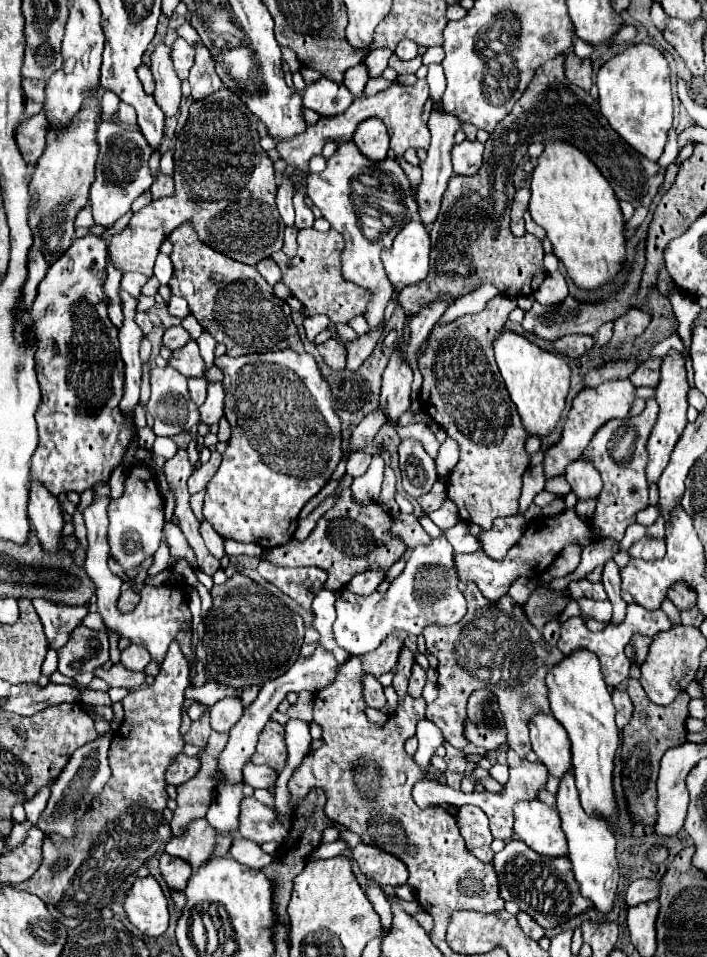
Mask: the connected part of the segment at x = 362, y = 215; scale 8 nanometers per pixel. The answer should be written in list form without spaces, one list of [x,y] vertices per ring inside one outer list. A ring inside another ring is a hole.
[[[347,141],[339,145],[335,155],[327,161],[327,169],[323,173],[311,173],[307,177],[307,185],[309,199],[321,209],[331,227],[345,239],[345,247],[341,251],[341,275],[347,281],[371,291],[369,309],[365,309],[363,315],[371,333],[383,327],[385,307],[393,293],[393,285],[383,273],[379,255],[383,249],[391,247],[395,235],[417,213],[417,203],[411,195],[409,181],[397,161],[385,159],[381,163],[373,163],[357,151],[353,141]]]

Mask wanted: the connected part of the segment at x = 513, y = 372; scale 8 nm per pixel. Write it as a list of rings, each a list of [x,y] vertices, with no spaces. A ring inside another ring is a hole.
[[[511,331],[499,333],[495,341],[495,359],[501,369],[501,377],[505,381],[509,397],[521,415],[527,435],[549,435],[561,419],[561,413],[565,409],[565,397],[569,391],[569,367],[565,359],[539,349],[525,337]]]

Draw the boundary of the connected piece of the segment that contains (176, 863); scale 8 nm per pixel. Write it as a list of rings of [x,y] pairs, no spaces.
[[[163,853],[159,859],[159,869],[161,869],[163,881],[169,885],[169,889],[183,891],[187,887],[187,881],[191,877],[191,867],[183,859]]]

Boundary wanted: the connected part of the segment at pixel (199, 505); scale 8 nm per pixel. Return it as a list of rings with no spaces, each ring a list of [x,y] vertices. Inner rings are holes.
[[[205,489],[190,497],[191,508],[193,510],[195,517],[200,523],[204,521],[204,517],[202,513],[204,497],[205,497]]]

